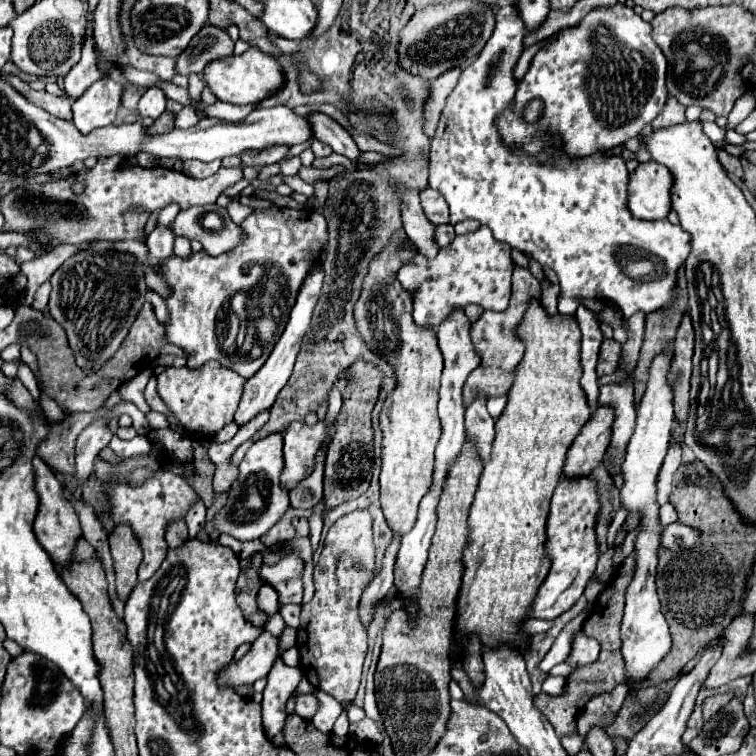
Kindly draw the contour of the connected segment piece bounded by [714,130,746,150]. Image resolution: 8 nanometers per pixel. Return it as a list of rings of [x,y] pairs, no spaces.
[[[728,130],[726,136],[724,136],[724,140],[718,142],[718,144],[714,144],[714,146],[716,146],[716,150],[722,150],[726,144],[734,144],[734,146],[738,146],[738,144],[742,144],[744,140],[746,140],[746,136],[738,134],[738,132],[734,132],[734,130]]]

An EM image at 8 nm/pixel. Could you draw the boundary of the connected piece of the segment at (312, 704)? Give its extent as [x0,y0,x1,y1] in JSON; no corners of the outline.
[296,694,318,720]

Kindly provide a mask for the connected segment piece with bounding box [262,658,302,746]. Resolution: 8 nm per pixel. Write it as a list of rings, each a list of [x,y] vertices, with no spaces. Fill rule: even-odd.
[[[280,658],[268,674],[268,684],[264,688],[262,700],[262,722],[268,740],[274,746],[284,746],[284,724],[286,724],[286,702],[296,690],[302,678],[302,670],[286,666]]]

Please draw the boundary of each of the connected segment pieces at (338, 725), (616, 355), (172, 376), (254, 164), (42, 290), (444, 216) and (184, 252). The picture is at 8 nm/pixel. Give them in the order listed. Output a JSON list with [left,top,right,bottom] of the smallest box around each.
[[332,708,349,736],[598,340,622,376],[156,362,244,438],[240,146,288,170],[31,280,52,310],[420,188,450,226],[174,237,192,258]]

